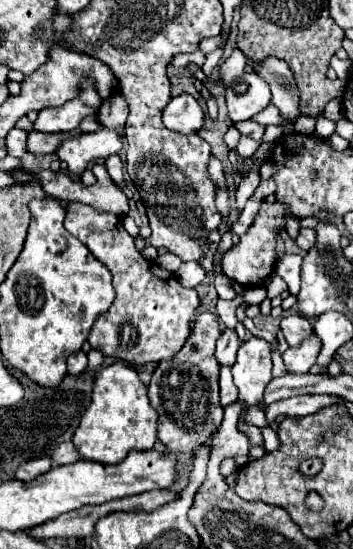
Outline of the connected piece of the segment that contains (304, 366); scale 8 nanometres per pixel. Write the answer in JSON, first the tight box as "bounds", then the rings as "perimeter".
{"bounds":[284,336,320,374],"perimeter":[[[316,336],[304,340],[296,348],[288,348],[284,352],[284,364],[288,374],[306,374],[310,366],[316,362],[316,356],[320,352],[320,342]]]}

